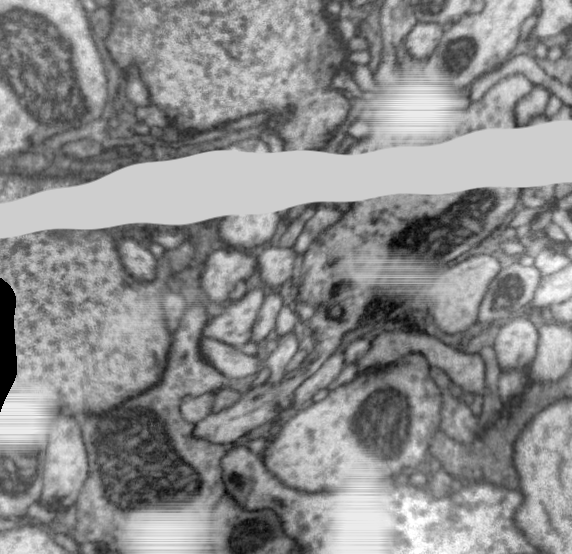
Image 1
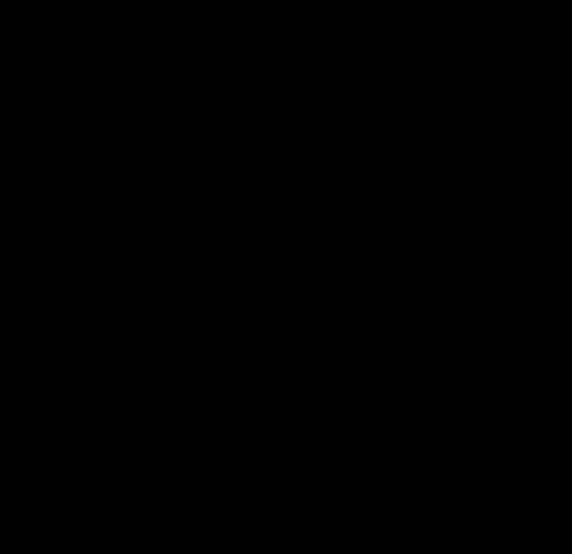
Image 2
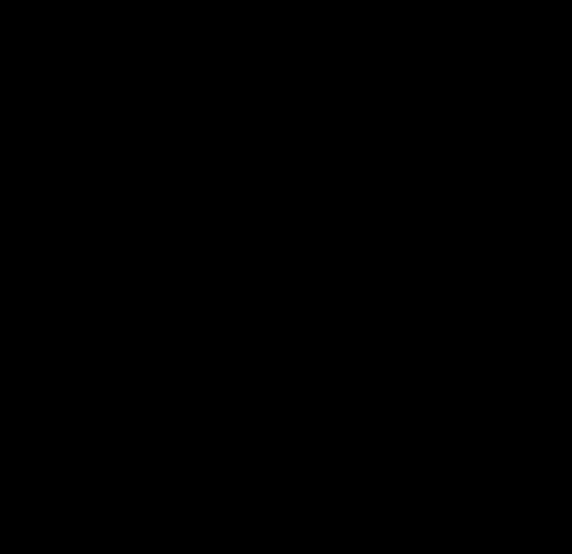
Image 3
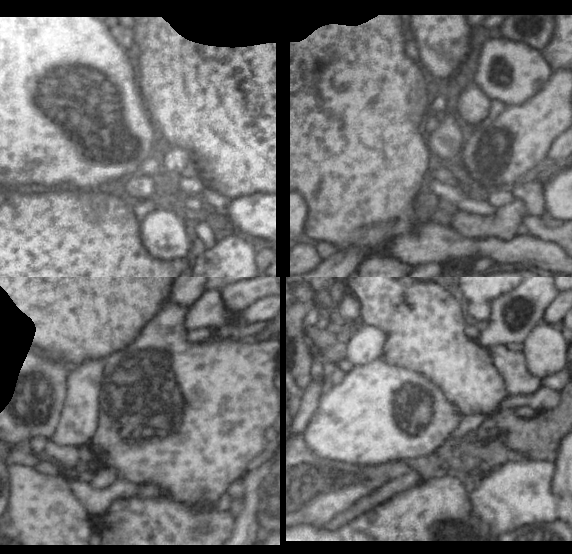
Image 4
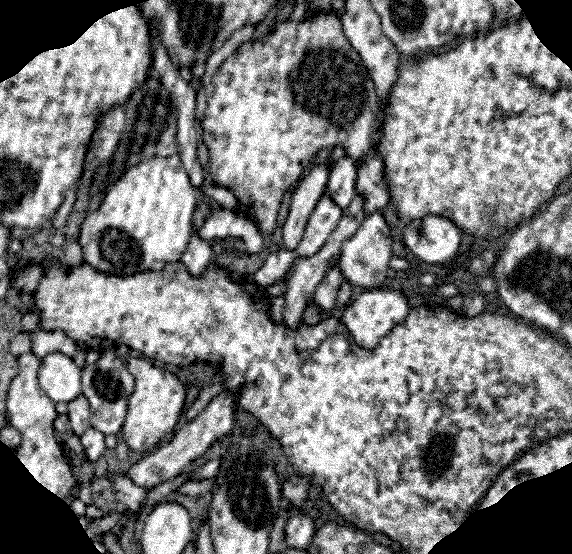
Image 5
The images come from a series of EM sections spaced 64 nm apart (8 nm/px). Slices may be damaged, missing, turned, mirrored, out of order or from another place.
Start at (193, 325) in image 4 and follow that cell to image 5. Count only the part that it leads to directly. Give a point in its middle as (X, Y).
(340, 187)

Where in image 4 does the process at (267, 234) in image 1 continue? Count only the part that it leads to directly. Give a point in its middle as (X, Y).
(269, 218)

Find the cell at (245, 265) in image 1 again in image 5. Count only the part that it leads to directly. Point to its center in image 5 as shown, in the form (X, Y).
(364, 257)

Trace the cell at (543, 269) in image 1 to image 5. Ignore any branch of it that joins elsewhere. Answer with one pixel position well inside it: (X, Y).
(93, 440)

